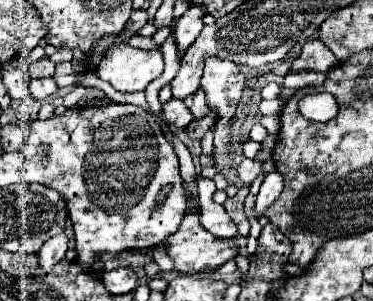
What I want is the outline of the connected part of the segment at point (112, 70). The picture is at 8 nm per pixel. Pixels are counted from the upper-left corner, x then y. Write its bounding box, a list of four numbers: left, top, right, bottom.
[97,43,163,93]

